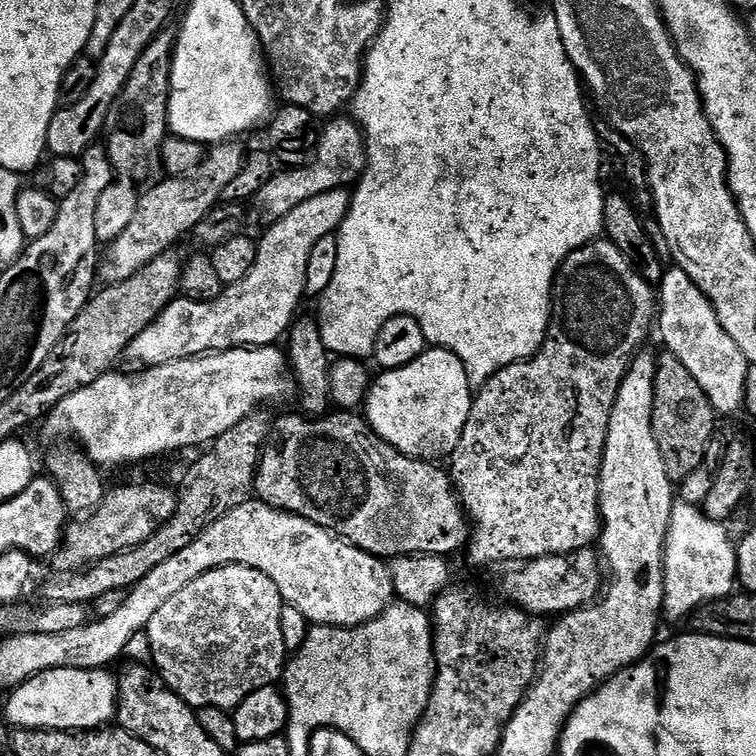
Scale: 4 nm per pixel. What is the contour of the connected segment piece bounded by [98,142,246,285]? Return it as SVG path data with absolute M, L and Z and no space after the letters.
M240 142L217 144L207 149L203 162L190 174L168 176L148 193L145 191L138 202L138 210L134 210L130 226L126 226L120 237L107 245L105 252L108 253L105 256L103 253L98 268L99 279L105 285L126 282L126 278L134 278L138 270L163 252L173 251L187 232L188 235L195 233L198 222L202 222L202 218L206 218L221 203L222 190L226 190L238 170L242 170L245 159L246 148Z

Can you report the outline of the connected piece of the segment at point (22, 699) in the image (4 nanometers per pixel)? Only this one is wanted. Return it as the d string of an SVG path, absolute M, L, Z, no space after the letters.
M55 668L11 689L7 723L13 729L83 732L111 725L118 716L118 680L99 668Z

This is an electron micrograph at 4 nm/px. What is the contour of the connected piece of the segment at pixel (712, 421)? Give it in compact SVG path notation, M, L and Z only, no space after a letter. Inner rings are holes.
M664 354L657 359L654 374L654 410L652 425L654 438L662 450L662 462L666 462L666 474L674 482L686 478L702 462L710 442L717 435L718 413L703 392L694 375L678 358Z

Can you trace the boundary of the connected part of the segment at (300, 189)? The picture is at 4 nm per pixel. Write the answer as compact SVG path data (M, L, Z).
M348 114L337 115L325 124L328 125L325 128L323 125L318 132L318 151L307 164L273 171L270 182L266 182L262 190L258 190L254 205L256 204L256 212L264 226L278 223L282 218L286 218L286 214L290 214L290 210L302 206L302 202L315 198L317 194L355 185L364 175L368 165L368 141L359 124Z

